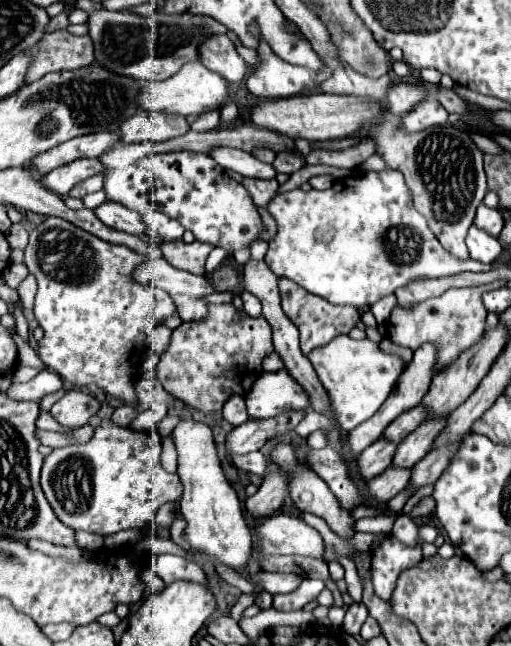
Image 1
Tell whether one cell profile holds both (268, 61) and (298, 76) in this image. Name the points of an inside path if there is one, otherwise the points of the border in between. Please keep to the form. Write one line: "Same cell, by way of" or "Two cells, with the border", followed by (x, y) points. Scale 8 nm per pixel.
Same cell, by way of (283, 70)

